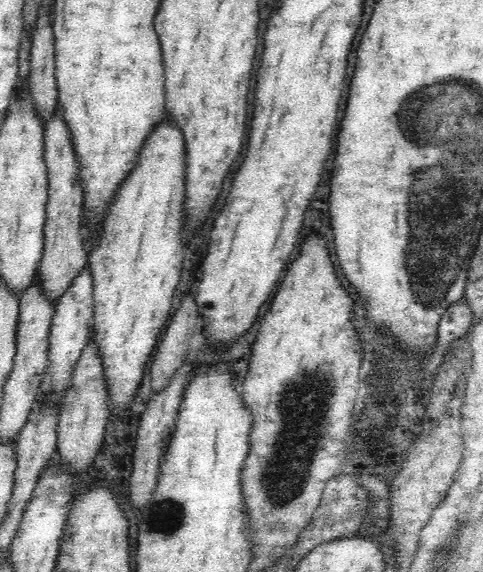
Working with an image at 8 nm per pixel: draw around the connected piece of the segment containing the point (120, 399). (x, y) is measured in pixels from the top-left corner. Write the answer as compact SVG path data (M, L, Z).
M164 111L164 117L150 133L144 141L144 146L140 149L138 165L128 173L128 178L124 179L124 187L116 193L116 199L113 199L113 205L109 210L108 219L105 220L103 238L100 239L99 245L93 249L90 255L90 270L93 278L93 327L94 341L97 347L97 352L102 358L102 367L107 385L107 408L110 413L116 417L122 417L126 413L126 409L130 407L132 399L136 397L140 385L142 385L142 375L144 375L144 365L146 361L150 361L150 355L158 343L160 333L166 329L166 321L170 317L170 305L174 299L174 290L180 281L180 273L182 271L182 263L184 255L184 245L182 245L182 203L186 199L186 156L185 156L185 141L180 127L176 127L175 123L169 119L169 113Z

